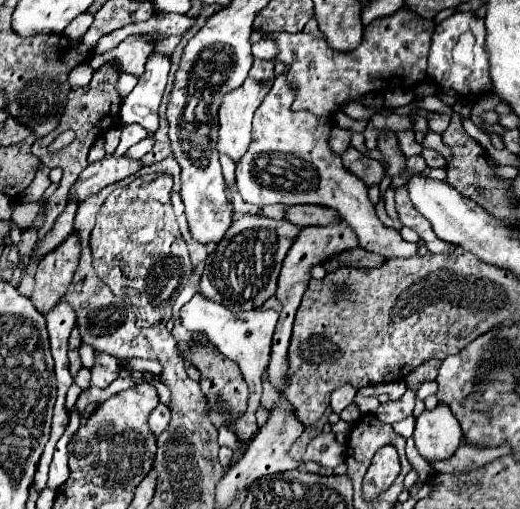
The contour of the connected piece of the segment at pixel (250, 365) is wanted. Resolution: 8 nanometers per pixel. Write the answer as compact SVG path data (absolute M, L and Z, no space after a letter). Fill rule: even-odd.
M195 294L191 298L189 304L183 306L181 310L181 324L191 330L191 332L205 332L209 342L215 344L219 348L219 352L237 362L241 368L243 378L247 380L249 392L251 392L251 400L249 400L249 408L247 408L247 416L243 416L239 420L239 424L235 424L235 434L241 440L251 440L255 436L255 432L259 430L257 422L255 422L255 412L259 408L259 398L261 398L261 378L269 366L269 354L271 354L271 340L273 340L273 330L275 324L279 320L279 314L275 310L249 310L249 312L231 312L227 308L223 308L223 304L215 304L211 300L203 300L199 294Z

